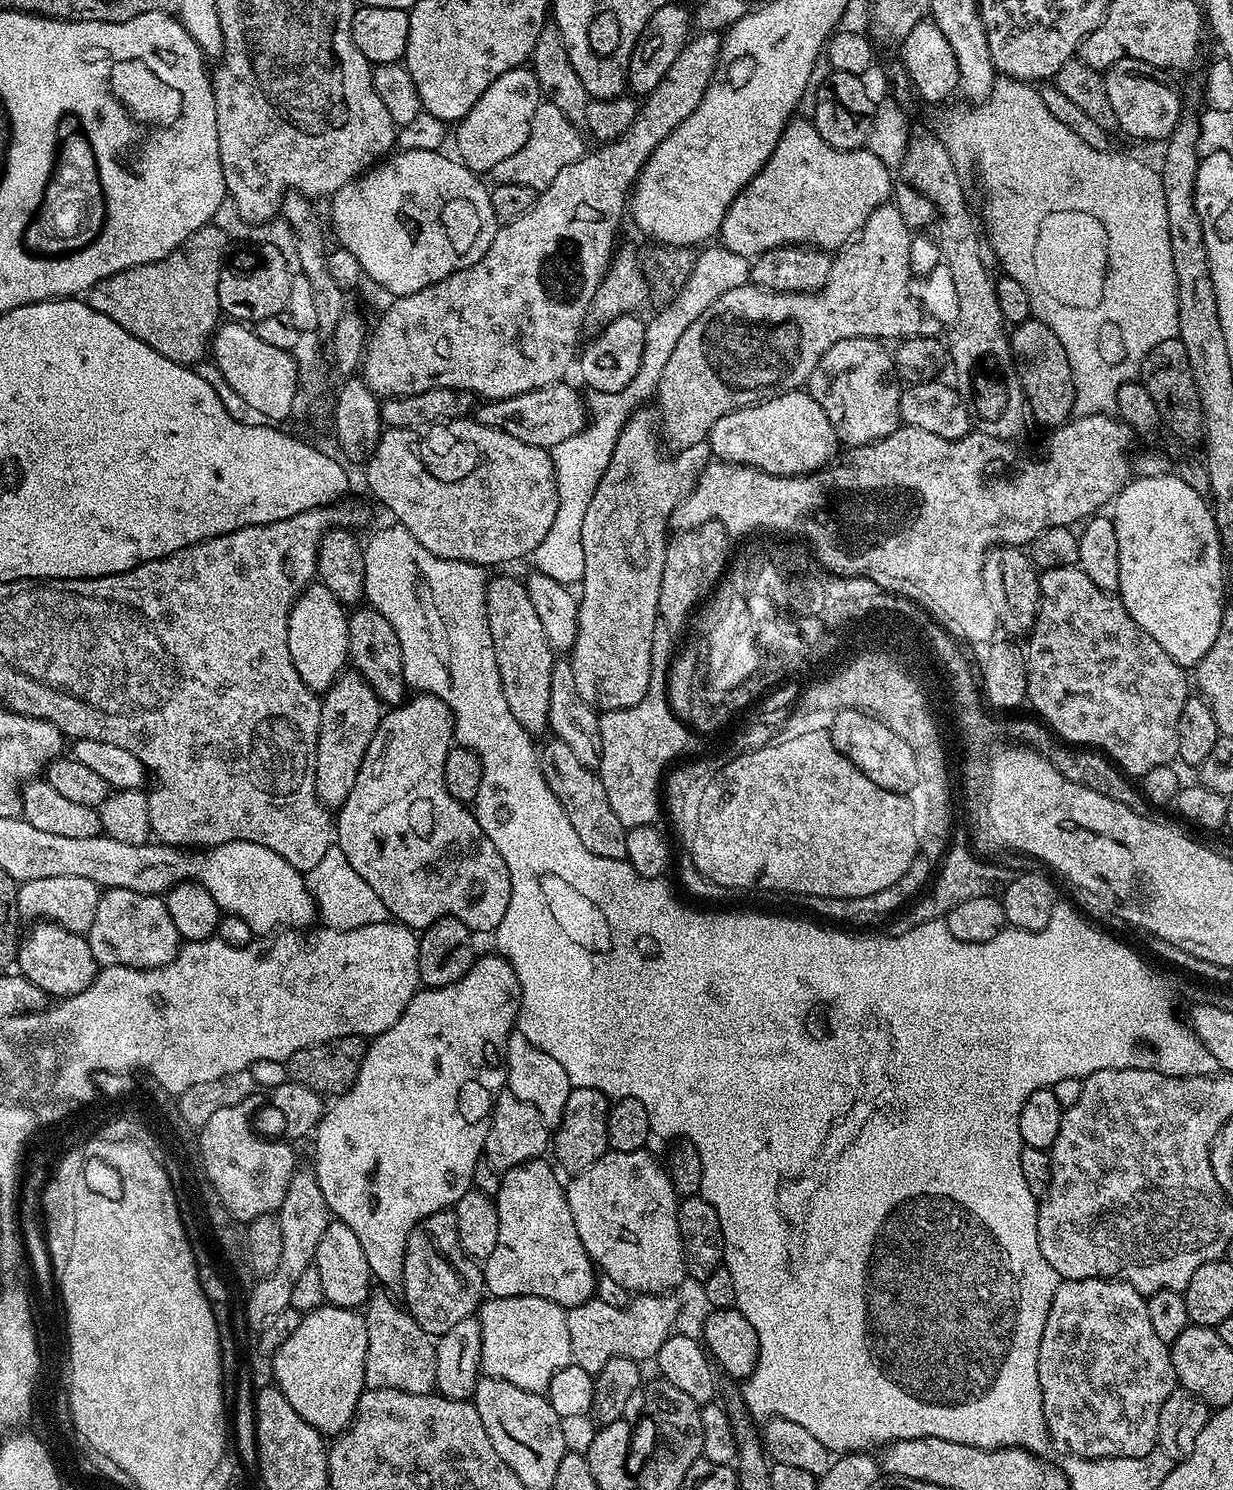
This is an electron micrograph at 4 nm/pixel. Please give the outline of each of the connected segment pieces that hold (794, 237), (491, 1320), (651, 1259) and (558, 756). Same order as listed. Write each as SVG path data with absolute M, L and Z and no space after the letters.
M796 118L784 127L774 154L770 154L760 173L734 198L720 227L718 240L726 250L749 258L786 244L839 250L863 228L875 208L889 203L893 192L893 169L874 154L871 147L840 151L827 144L811 119Z
M494 1296L481 1303L478 1319L482 1330L480 1370L485 1377L505 1380L527 1392L544 1394L554 1374L573 1363L568 1313L559 1304L537 1296Z
M611 1150L598 1157L592 1165L575 1173L567 1181L566 1191L570 1214L574 1214L574 1226L582 1246L588 1251L593 1265L603 1275L614 1278L630 1294L668 1294L686 1280L682 1238L678 1230L676 1206L678 1197L667 1167L660 1164L648 1153L613 1152Z
M555 738L549 741L549 744L545 748L541 747L538 752L540 769L546 778L546 786L550 786L562 810L566 810L566 818L570 818L570 826L574 826L578 838L582 838L582 846L586 846L590 854L598 854L598 858L627 860L626 829L611 809L599 775L593 769L582 766L566 746L566 742Z

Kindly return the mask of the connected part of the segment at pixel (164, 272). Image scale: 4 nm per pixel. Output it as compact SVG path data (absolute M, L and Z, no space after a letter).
M211 222L204 224L186 242L182 242L166 258L155 260L142 266L134 266L98 282L83 293L82 299L94 310L106 314L122 330L134 334L142 342L146 342L158 354L170 358L175 364L193 366L203 361L210 352L210 341L222 320L220 303L218 302L218 278L225 263L224 251L230 247L228 236Z

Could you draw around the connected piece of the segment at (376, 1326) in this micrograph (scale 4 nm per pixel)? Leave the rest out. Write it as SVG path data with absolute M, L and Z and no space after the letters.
M384 1290L373 1291L362 1315L366 1322L366 1366L364 1387L397 1388L410 1394L426 1394L436 1387L436 1346L433 1337L427 1336L414 1322L407 1308L396 1304Z

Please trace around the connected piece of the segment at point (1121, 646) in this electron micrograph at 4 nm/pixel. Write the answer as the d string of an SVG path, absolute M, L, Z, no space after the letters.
M1079 566L1046 568L1039 573L1039 577L1040 605L1036 611L1036 624L1027 637L1028 644L1026 643L1029 676L1027 703L1032 704L1033 710L1037 712L1033 713L1061 740L1073 746L1087 746L1089 749L1099 750L1129 777L1139 778L1146 774L1146 770L1154 770L1154 766L1172 764L1177 759L1178 714L1182 714L1182 706L1190 695L1190 689L1188 689L1190 680L1189 677L1188 680L1184 677L1187 676L1185 669L1181 668L1178 662L1174 662L1174 658L1170 658L1170 654L1166 654L1166 650L1162 650L1162 646L1158 646L1158 642L1154 642L1154 638L1150 638L1150 634L1146 634L1146 630L1142 630L1142 626L1138 626L1138 622L1134 622L1134 618L1130 618L1119 595L1106 590L1098 590L1098 586L1094 586L1094 582L1090 582L1090 578L1086 578L1086 574Z

